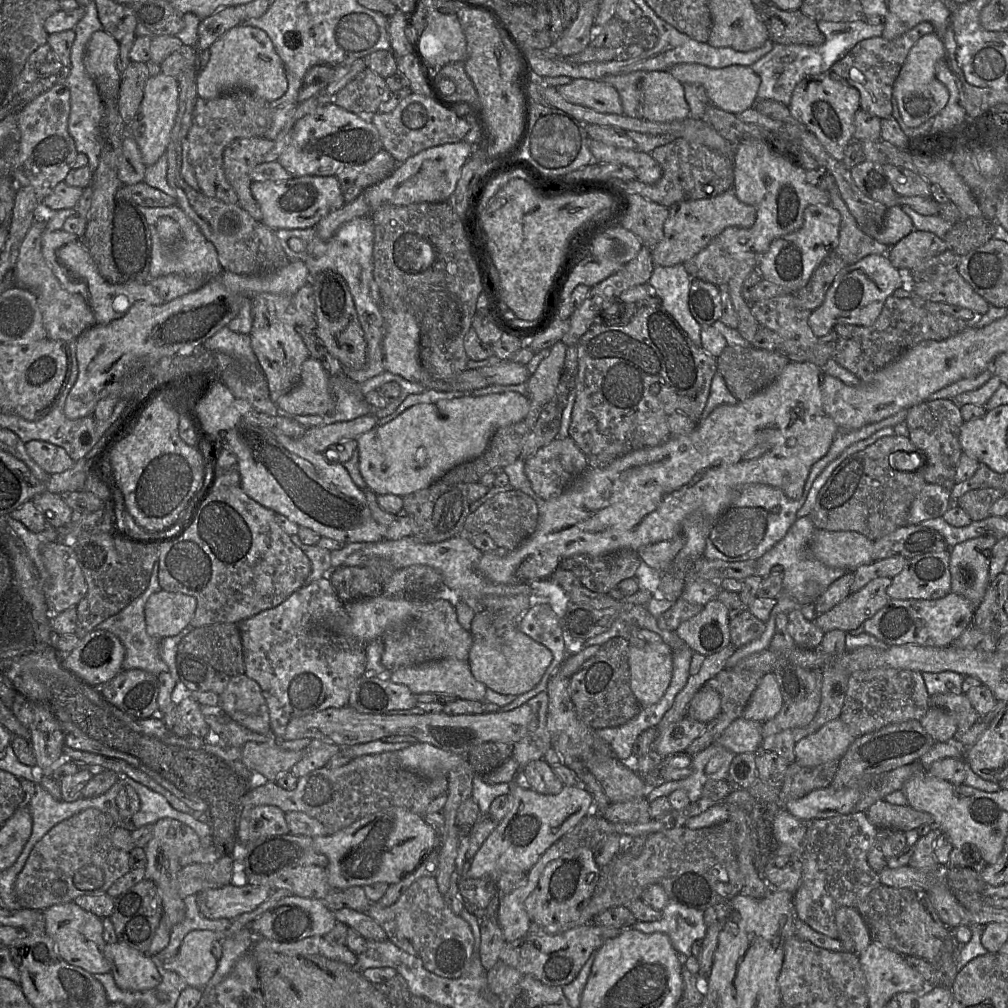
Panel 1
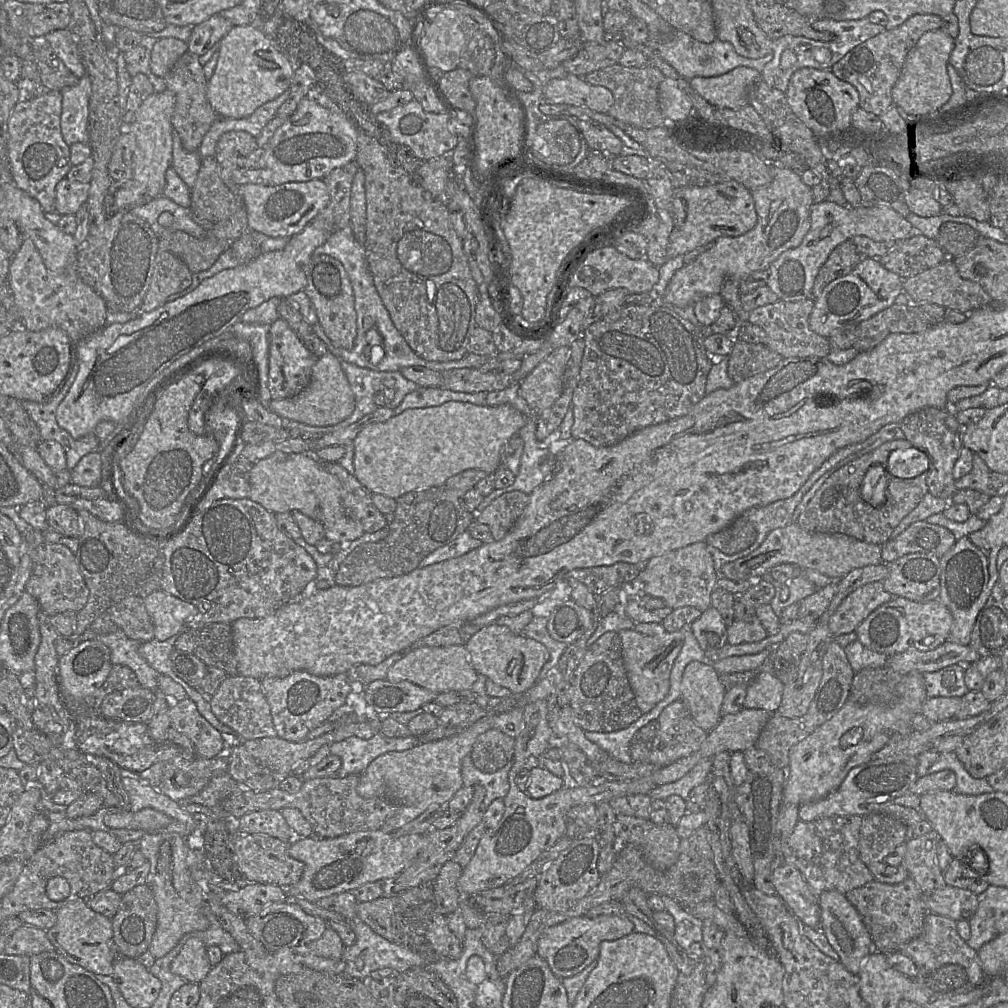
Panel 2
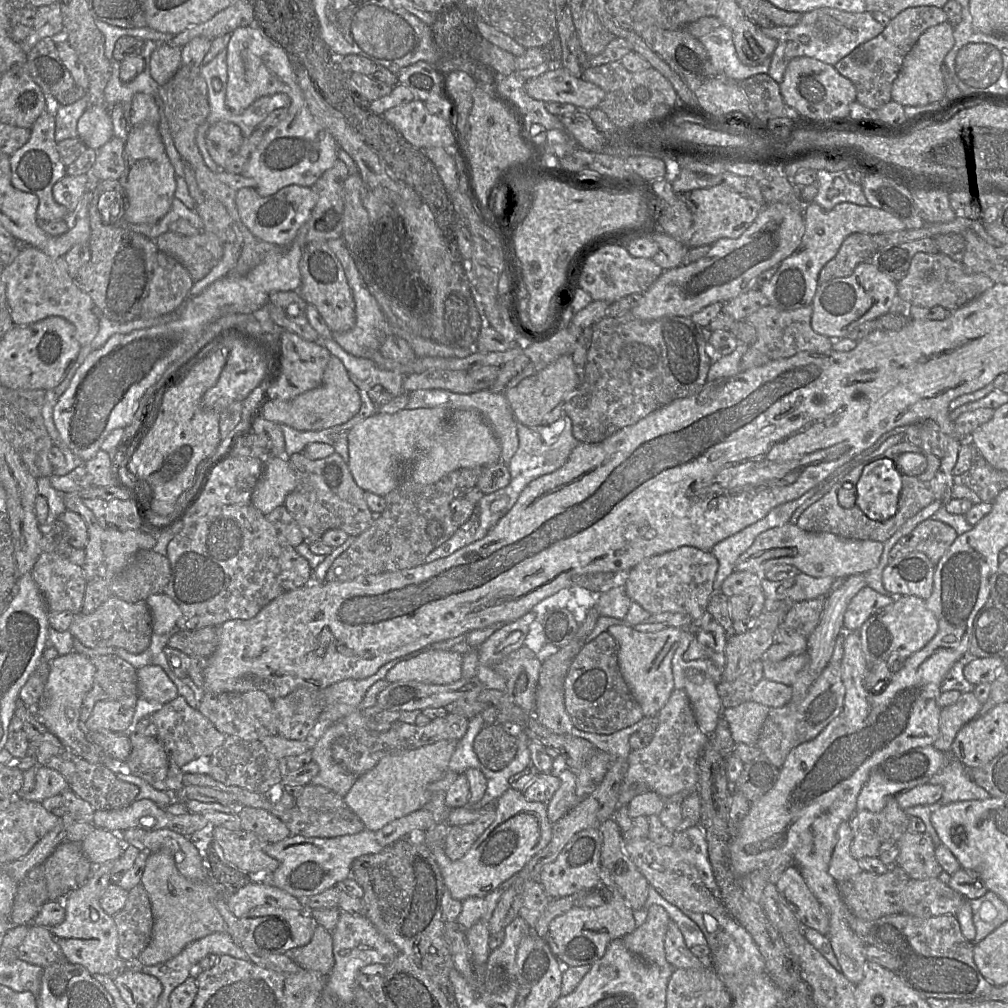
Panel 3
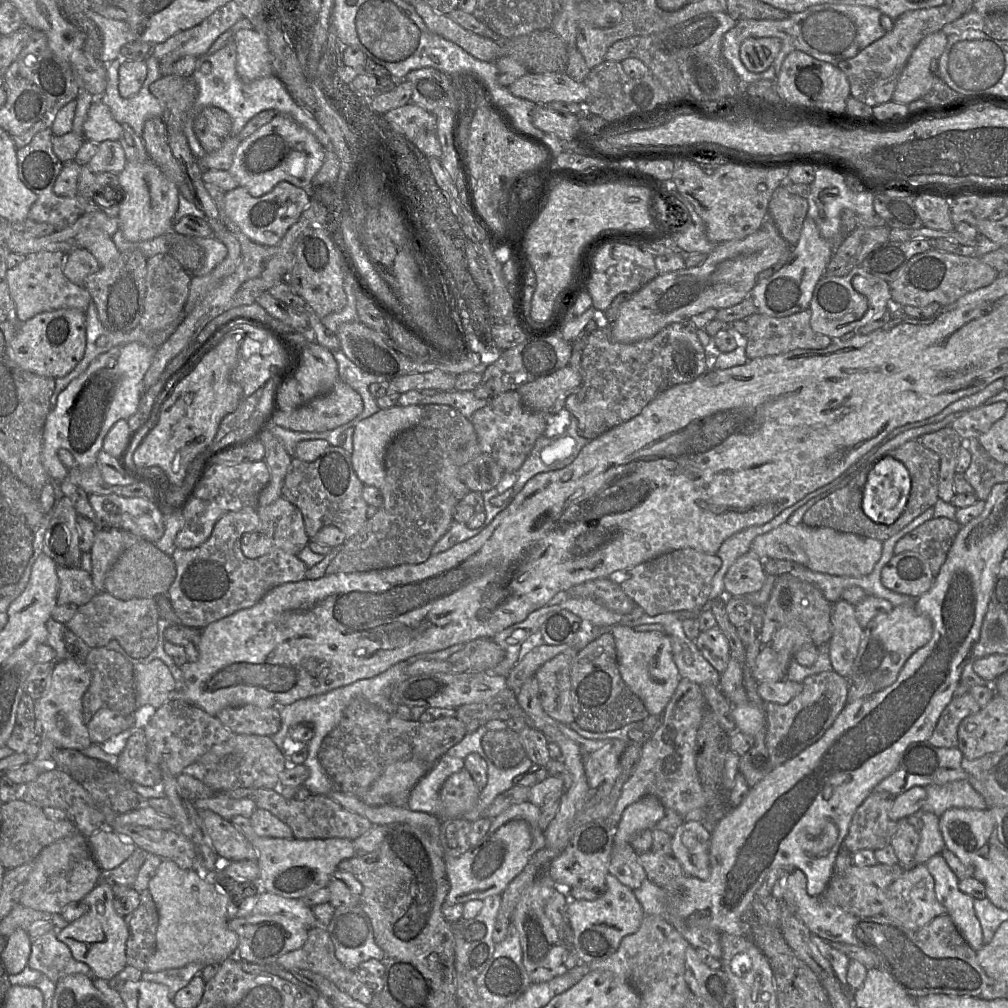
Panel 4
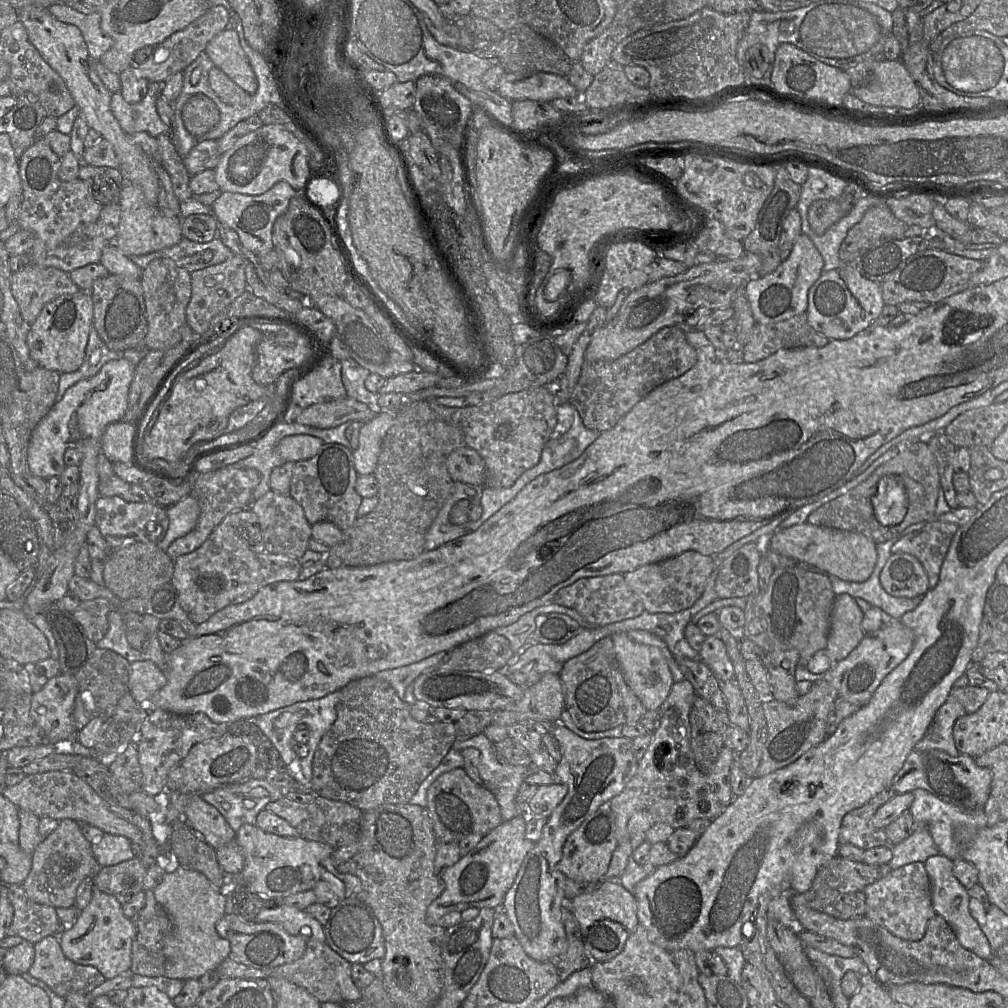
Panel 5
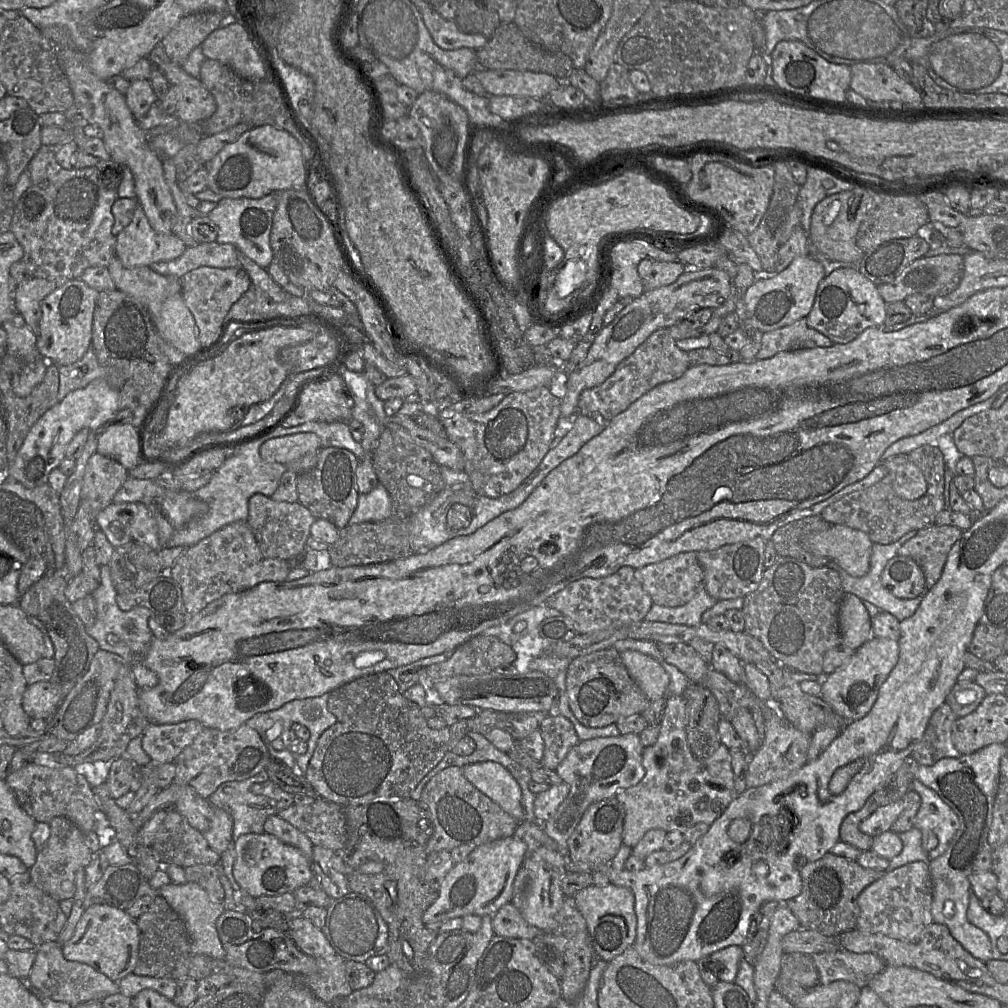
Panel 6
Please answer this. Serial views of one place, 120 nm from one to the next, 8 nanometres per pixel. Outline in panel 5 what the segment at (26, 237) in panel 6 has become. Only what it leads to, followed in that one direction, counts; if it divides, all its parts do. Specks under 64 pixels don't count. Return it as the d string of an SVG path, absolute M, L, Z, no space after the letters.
M43 137L27 148L18 160L19 176L22 183L22 203L19 209L17 223L22 230L31 231L35 236L34 245L29 253L31 261L45 267L55 267L66 273L84 267L88 264L100 263L103 249L110 243L102 236L95 236L91 239L83 239L73 245L66 245L66 239L78 228L87 224L96 223L104 205L97 202L93 197L92 181L79 178L64 182L58 177L61 166L61 157L53 152Z

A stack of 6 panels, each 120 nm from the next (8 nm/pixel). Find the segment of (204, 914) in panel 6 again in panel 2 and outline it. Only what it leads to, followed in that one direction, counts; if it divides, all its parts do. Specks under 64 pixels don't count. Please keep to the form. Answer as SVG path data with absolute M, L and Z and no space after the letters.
M153 831L140 838L138 847L150 863L146 884L152 890L158 908L157 927L148 951L159 959L169 953L185 934L206 930L209 921L203 914L203 892L192 879L186 864L188 841L178 833Z

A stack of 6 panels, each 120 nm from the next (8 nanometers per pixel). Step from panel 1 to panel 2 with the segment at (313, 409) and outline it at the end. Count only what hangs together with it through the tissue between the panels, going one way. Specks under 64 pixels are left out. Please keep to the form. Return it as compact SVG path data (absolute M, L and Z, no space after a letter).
M329 351L312 368L309 385L290 398L272 399L268 409L281 418L310 426L331 426L348 418L355 409L355 396L339 359Z

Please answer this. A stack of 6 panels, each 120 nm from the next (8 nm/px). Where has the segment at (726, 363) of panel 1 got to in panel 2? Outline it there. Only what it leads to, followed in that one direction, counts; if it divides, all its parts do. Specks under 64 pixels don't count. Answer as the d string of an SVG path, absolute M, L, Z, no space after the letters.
M735 341L728 359L728 375L734 383L739 383L773 369L783 357L764 344Z

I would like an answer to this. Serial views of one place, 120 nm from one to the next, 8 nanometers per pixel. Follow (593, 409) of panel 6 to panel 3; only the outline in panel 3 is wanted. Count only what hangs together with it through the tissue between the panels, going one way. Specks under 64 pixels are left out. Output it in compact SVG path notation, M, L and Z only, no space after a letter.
M631 311L618 317L603 317L592 326L591 344L582 373L582 384L565 402L563 411L572 421L578 442L599 443L618 430L633 425L671 402L699 393L707 384L712 364L702 327L690 317L664 316L652 321L635 318Z

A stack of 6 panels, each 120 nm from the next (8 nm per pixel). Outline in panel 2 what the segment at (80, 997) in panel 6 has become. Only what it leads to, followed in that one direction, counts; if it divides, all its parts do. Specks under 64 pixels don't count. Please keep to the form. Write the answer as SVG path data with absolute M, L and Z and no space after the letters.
M22 925L7 939L2 953L7 955L32 956L41 952L54 951L46 930Z

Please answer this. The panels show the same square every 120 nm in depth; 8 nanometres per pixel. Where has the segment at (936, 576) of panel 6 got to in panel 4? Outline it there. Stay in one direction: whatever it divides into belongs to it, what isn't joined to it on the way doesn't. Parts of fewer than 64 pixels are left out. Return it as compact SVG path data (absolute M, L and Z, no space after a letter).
M932 518L902 537L894 547L894 555L905 551L918 552L928 561L936 576L961 527L956 520Z

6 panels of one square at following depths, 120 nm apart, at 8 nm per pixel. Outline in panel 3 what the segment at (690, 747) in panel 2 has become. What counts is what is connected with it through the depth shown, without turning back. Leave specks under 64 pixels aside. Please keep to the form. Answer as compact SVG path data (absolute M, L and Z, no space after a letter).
M674 689L658 715L658 728L650 743L630 751L628 769L622 782L618 806L628 805L637 795L653 791L667 800L679 793L698 792L698 758L711 740L697 724L689 698L684 689Z

